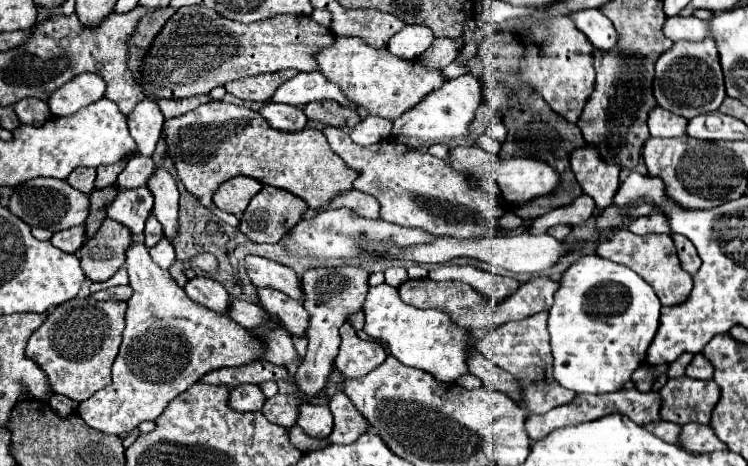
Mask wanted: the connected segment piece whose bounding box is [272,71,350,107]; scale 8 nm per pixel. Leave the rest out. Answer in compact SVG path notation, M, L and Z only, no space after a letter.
M318 71L298 73L290 81L286 81L282 87L278 87L278 91L272 97L272 101L276 103L288 103L288 105L300 105L300 107L312 101L322 101L322 99L334 99L340 105L350 105L344 93L340 93L338 85L330 83Z

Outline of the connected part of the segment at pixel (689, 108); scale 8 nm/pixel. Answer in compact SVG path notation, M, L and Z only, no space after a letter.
M706 39L702 43L678 41L672 45L672 49L664 51L656 63L654 97L662 109L668 109L682 117L698 117L702 113L716 111L726 97L726 89L714 41L712 39Z

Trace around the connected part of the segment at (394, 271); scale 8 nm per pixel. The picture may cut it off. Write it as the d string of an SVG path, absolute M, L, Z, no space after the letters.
M402 267L387 268L384 272L384 278L388 285L398 288L404 281L408 280L407 270Z

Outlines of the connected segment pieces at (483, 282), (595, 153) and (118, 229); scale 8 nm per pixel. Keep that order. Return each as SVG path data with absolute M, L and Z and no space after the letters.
M438 265L429 271L429 278L436 281L462 281L472 285L476 291L488 295L494 303L500 303L512 291L516 291L518 281L504 275L492 275L474 265Z
M588 143L572 151L570 165L582 191L596 201L596 207L608 207L620 185L620 165L604 161L596 145Z
M104 219L94 237L80 249L80 263L90 281L108 281L124 265L130 231L114 219Z

